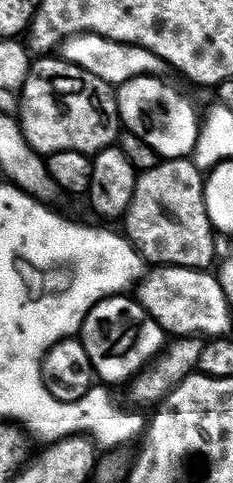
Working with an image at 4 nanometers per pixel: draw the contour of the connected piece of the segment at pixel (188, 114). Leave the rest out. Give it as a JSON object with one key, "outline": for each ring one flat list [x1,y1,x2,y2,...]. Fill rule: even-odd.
{"outline":[[155,74,138,76,127,84,118,85,119,118,126,131,149,142,163,160,182,160,194,153,199,141,201,116,173,85,159,79,163,78]]}

